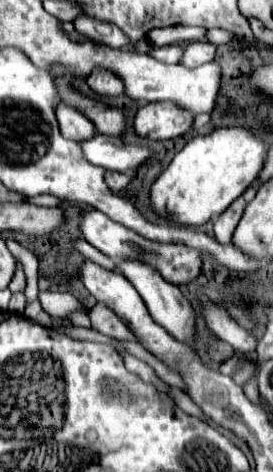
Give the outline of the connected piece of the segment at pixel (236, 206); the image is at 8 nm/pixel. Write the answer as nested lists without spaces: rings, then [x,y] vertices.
[[[247,188],[223,214],[215,218],[215,238],[221,244],[229,244],[233,240],[233,230],[237,228],[247,202],[253,198],[255,198],[255,188]]]

